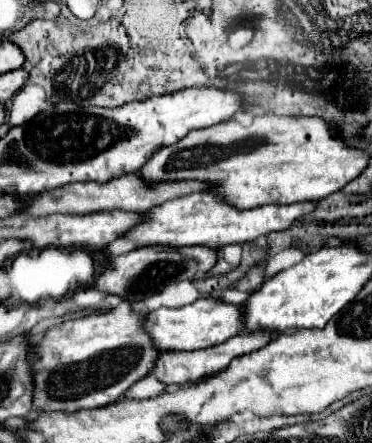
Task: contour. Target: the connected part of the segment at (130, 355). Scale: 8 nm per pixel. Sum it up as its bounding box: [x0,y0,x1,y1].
[33,302,163,410]

